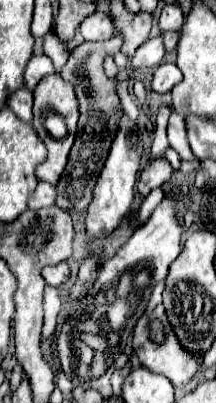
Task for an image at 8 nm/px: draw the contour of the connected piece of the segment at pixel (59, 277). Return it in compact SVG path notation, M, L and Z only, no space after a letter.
M59 263L59 265L53 265L53 267L45 267L43 269L43 279L47 281L47 285L61 287L69 279L69 267L67 267L67 263Z

